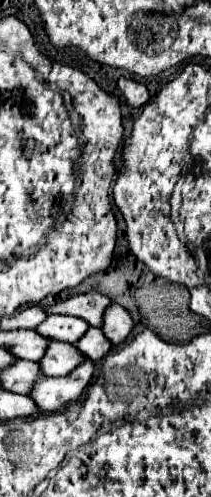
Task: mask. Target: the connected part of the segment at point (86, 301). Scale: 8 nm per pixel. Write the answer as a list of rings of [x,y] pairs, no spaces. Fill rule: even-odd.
[[[83,293],[83,295],[73,295],[65,301],[59,301],[51,307],[43,307],[47,315],[71,315],[79,317],[91,327],[101,327],[103,323],[103,311],[107,309],[111,301],[101,295],[101,293]]]

